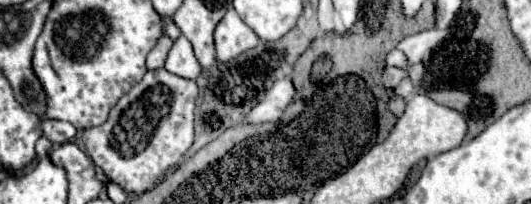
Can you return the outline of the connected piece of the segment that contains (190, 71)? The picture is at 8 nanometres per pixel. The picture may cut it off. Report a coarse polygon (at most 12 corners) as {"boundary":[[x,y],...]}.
{"boundary":[[181,35],[165,61],[165,69],[197,79],[201,67],[193,47]]}

